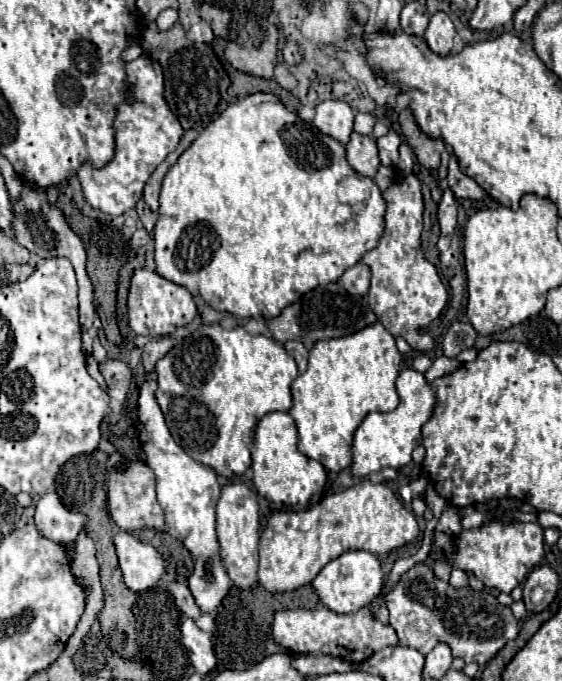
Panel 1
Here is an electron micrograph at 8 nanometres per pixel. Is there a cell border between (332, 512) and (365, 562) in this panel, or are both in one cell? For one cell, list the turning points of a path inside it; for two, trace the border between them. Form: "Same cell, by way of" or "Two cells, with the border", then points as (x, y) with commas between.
Two cells, with the border (312, 584), (316, 575), (330, 561), (339, 557), (342, 553), (364, 550), (382, 558)

